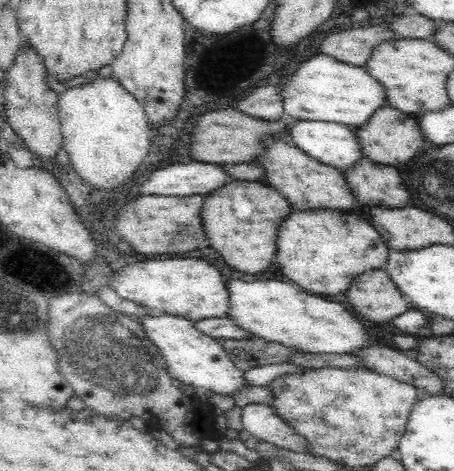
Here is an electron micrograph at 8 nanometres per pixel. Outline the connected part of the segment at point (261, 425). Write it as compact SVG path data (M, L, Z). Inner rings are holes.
M260 403L245 405L241 422L243 422L244 434L250 441L271 443L293 452L305 453L304 440L279 420L267 405Z

